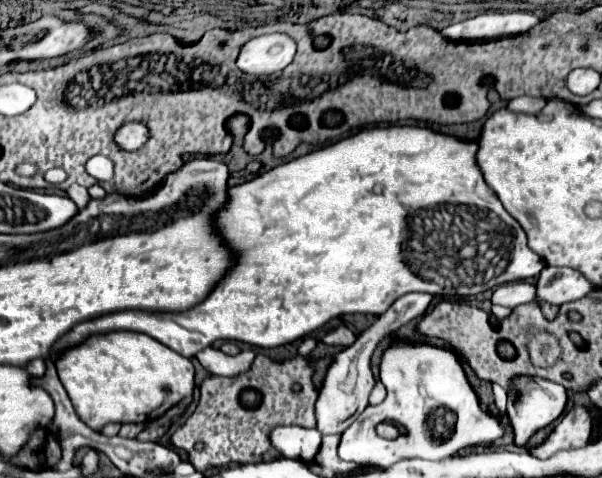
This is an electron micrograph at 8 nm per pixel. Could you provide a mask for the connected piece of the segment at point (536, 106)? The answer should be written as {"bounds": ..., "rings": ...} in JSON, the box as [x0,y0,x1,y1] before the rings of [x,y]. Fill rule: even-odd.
{"bounds":[508,96,546,114],"rings":[[[522,96],[522,98],[512,98],[508,102],[508,110],[516,112],[516,114],[538,114],[544,108],[544,104],[546,104],[544,98]]]}

